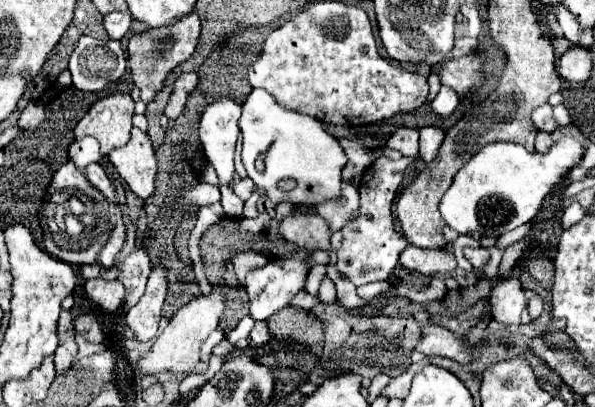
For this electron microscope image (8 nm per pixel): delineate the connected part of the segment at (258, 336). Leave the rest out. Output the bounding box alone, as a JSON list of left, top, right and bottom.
[247,323,271,347]

